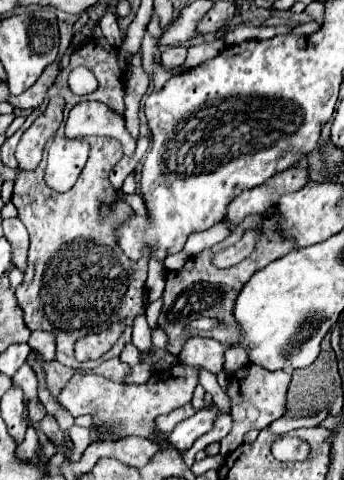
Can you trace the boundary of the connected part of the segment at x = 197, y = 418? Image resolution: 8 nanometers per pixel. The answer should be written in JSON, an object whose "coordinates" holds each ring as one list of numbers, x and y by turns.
{"coordinates":[[217,406,199,410,195,416,187,418,187,420,183,420,181,424,175,426,175,430,167,436,169,444,171,444,175,450,179,450,179,452,187,452,201,434,205,434,205,432,211,430,213,420,215,420,215,416,219,416,219,414,221,414,221,412,217,410]]}

